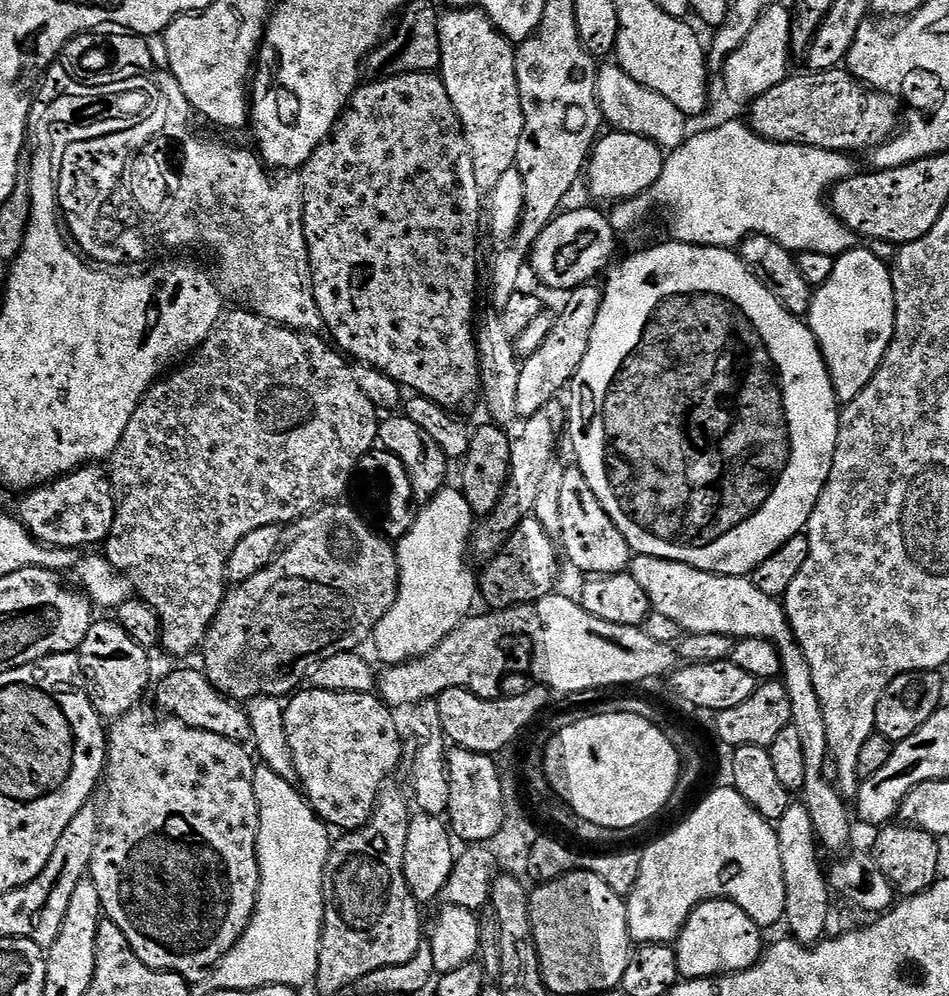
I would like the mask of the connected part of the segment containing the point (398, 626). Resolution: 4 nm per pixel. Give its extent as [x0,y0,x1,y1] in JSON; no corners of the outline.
[370,486,478,665]

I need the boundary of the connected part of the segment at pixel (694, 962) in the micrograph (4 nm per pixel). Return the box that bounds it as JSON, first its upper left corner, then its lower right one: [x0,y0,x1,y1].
[674,900,766,980]

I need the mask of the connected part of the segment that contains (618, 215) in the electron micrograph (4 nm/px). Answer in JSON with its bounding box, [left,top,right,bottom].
[610,119,858,257]

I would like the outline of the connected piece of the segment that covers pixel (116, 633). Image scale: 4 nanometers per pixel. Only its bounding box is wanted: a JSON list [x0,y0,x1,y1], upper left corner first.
[78,619,150,722]

